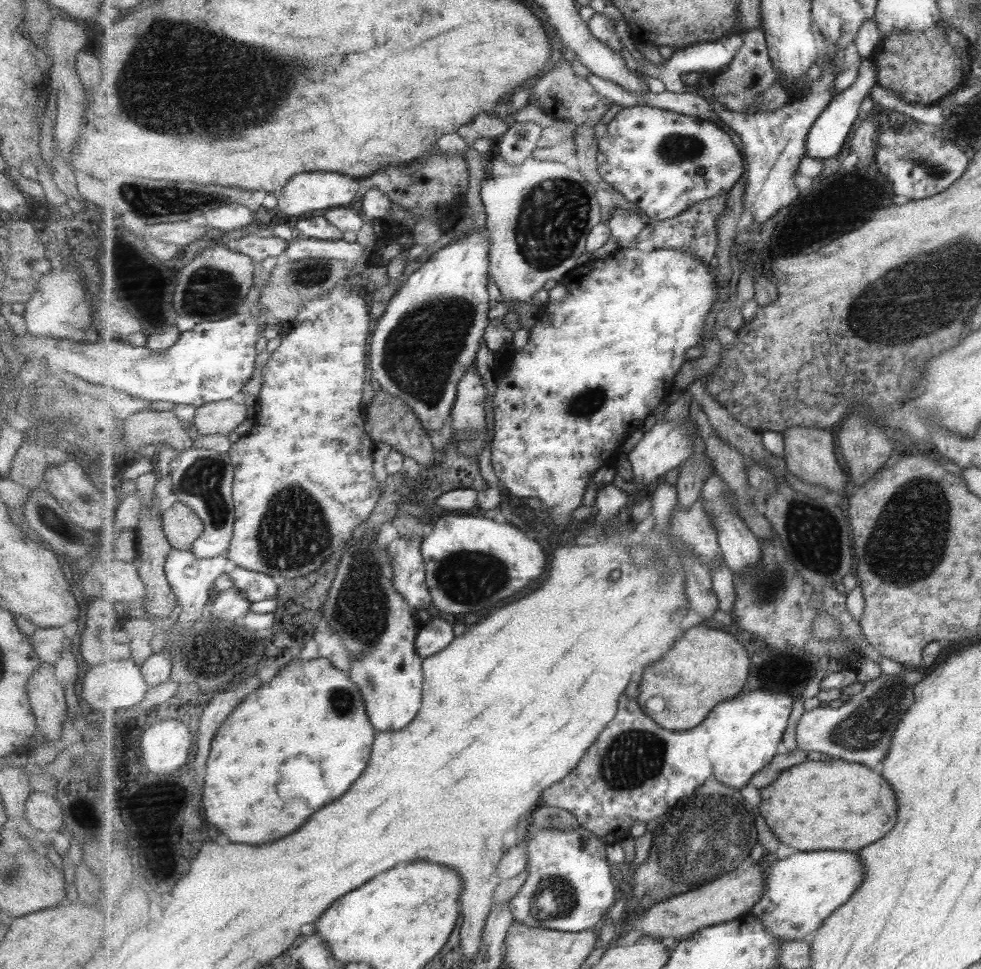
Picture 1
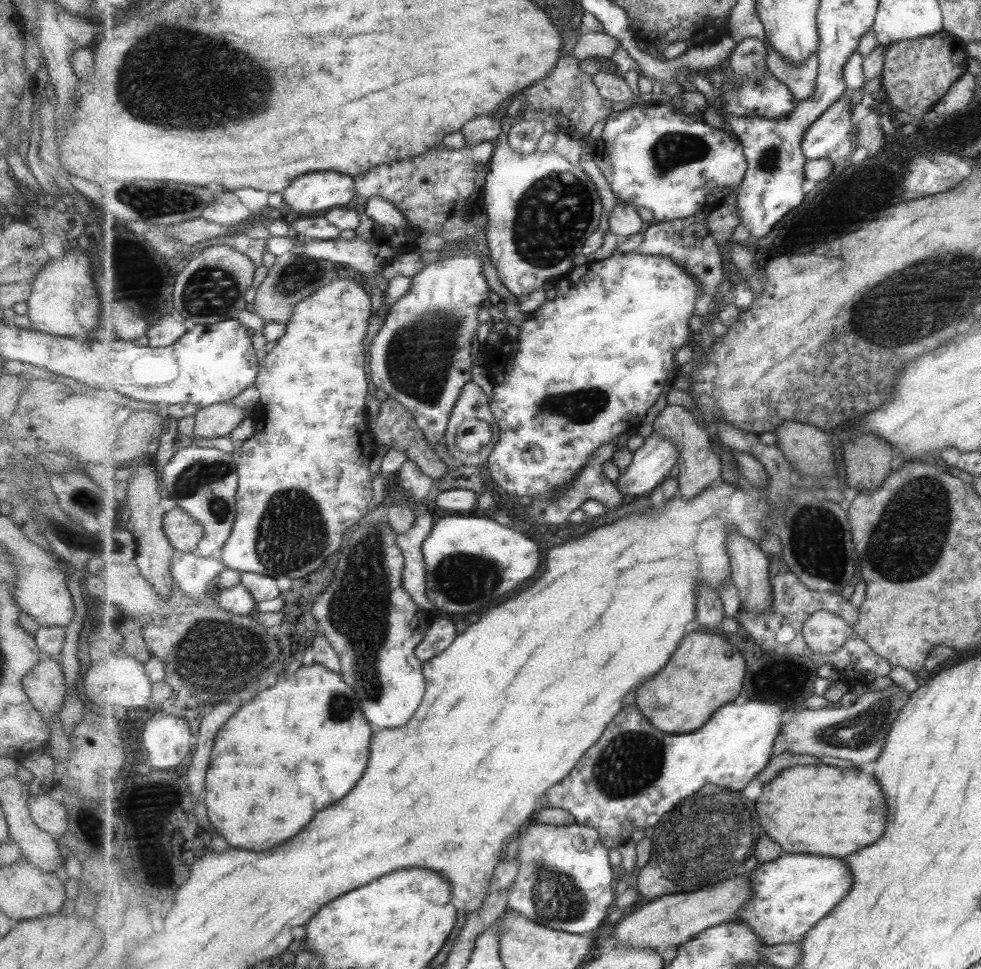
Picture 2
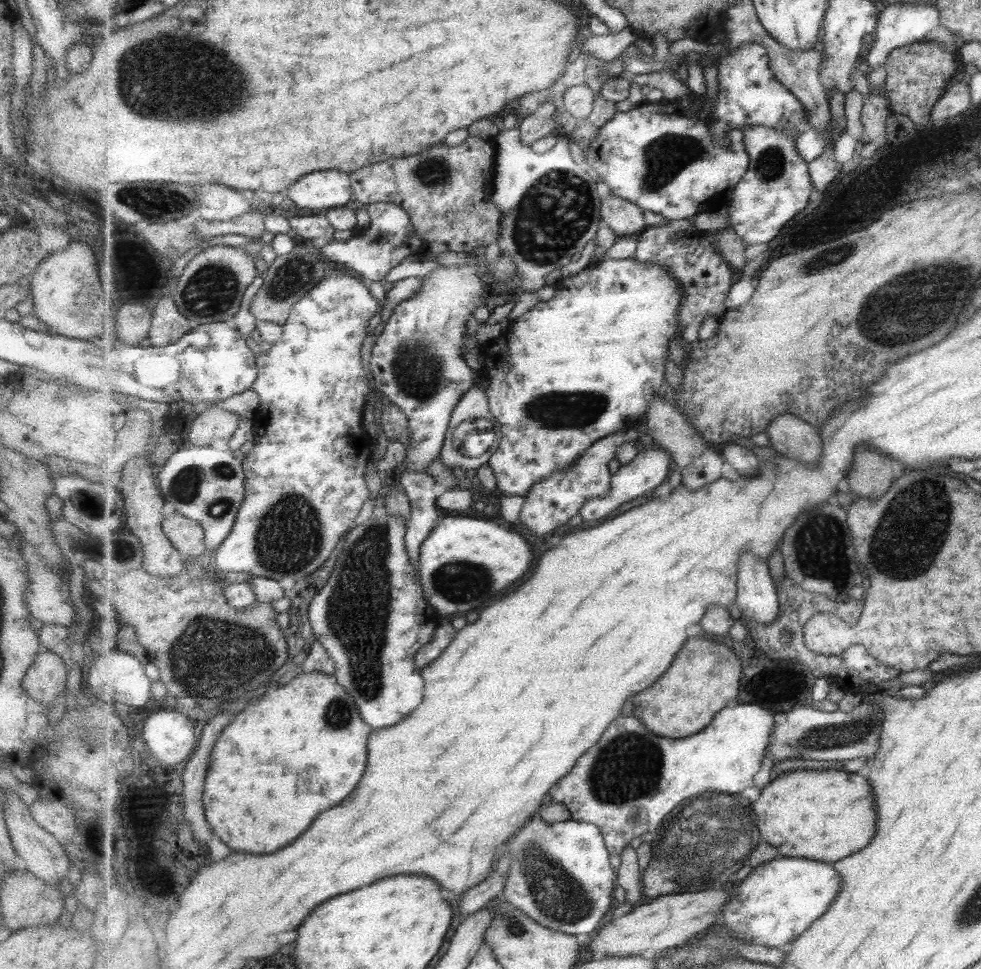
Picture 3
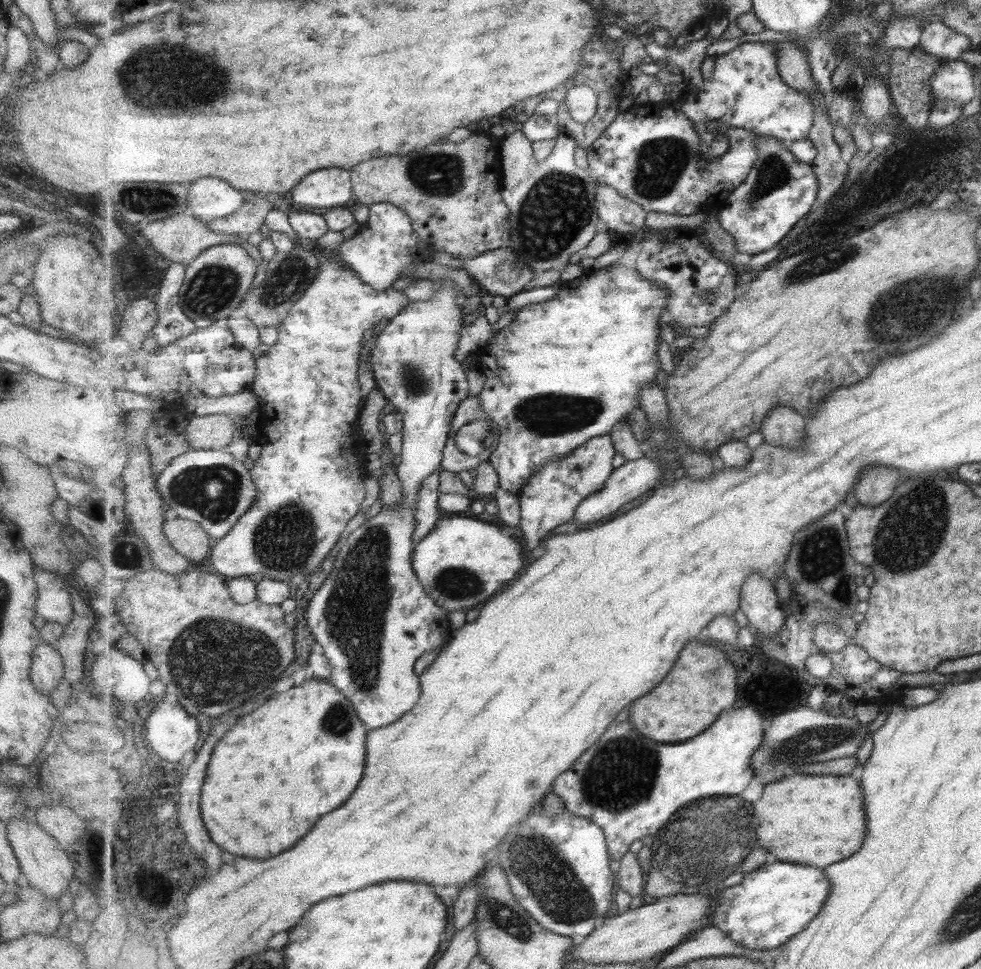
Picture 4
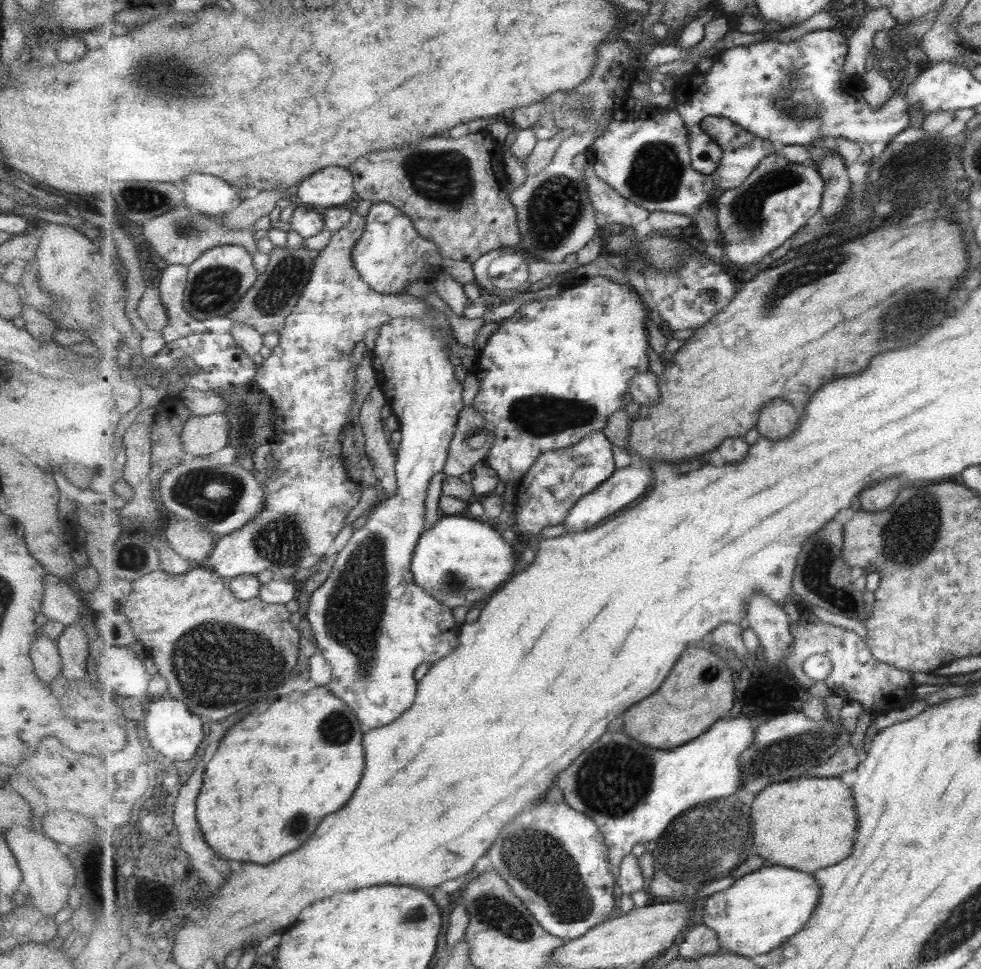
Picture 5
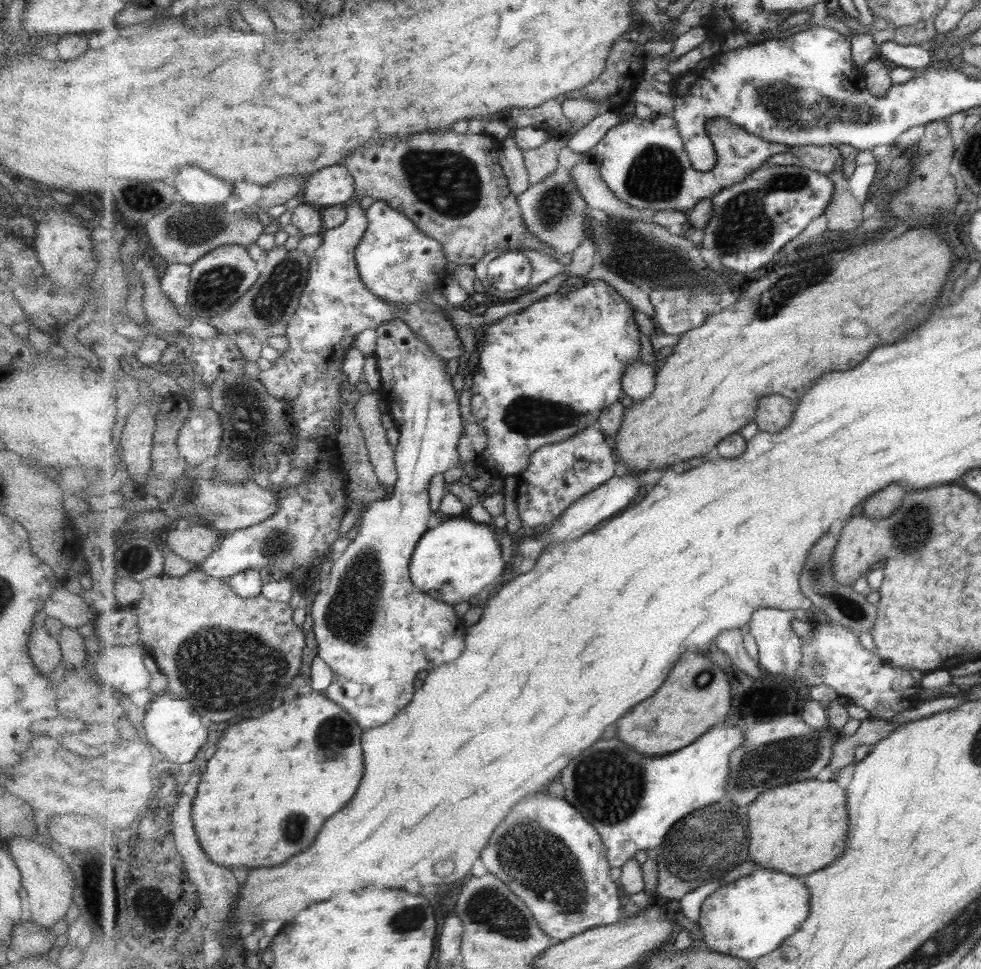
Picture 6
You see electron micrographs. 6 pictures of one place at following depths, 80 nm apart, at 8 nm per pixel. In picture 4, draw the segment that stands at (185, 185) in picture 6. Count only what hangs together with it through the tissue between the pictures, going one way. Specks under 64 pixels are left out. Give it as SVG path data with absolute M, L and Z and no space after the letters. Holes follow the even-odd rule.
M201 178L191 184L192 214L205 223L229 216L245 207L245 196L225 180L219 178Z

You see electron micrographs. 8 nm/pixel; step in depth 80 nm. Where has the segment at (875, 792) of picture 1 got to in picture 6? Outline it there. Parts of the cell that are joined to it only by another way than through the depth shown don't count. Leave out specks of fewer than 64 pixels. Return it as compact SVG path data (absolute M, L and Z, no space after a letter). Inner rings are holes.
M807 780L763 792L749 810L751 856L759 867L805 878L846 853L850 832L847 794L837 782Z

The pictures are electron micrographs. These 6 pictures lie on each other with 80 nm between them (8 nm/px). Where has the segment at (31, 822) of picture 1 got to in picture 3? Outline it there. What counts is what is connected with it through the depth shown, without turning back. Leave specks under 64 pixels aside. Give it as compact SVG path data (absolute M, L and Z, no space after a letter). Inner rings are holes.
M38 797L31 802L28 809L30 810L32 819L43 828L43 830L52 834L59 844L65 844L65 842L69 840L69 837L72 837L75 830L72 809L67 810L67 808L65 808L63 804L59 804L59 802L53 802L53 800L39 800Z

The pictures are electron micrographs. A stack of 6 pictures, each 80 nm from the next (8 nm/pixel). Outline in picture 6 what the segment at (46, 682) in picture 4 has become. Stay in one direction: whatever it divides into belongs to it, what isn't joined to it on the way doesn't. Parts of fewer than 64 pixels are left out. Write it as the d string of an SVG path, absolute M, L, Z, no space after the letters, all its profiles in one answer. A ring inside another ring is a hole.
M34 626L27 639L27 652L35 669L42 677L49 677L55 666L60 664L61 652L55 637L51 637L47 630Z

